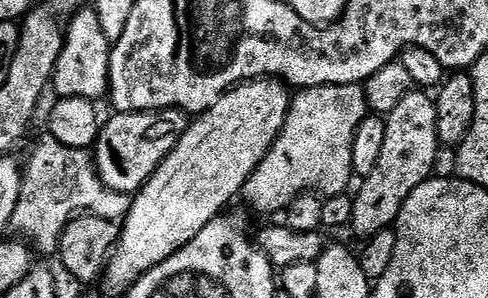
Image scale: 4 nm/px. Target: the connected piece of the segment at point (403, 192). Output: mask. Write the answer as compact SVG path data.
M406 90L395 99L393 108L385 117L384 147L379 161L376 162L376 170L372 170L372 174L365 176L358 192L353 193L354 209L349 227L354 228L355 234L362 236L361 238L369 238L393 229L398 222L398 215L404 206L404 202L408 202L408 194L412 194L412 190L416 190L416 186L420 186L435 175L434 167L438 164L440 143L438 141L438 118L434 101L435 97L429 91Z

